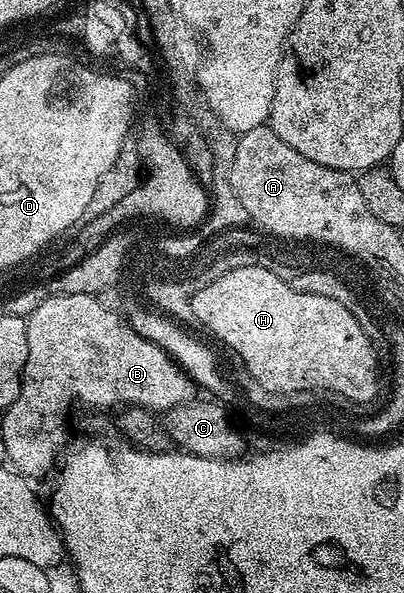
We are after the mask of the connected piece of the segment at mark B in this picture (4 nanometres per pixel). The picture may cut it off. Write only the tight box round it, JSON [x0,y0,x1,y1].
[25,295,196,411]

